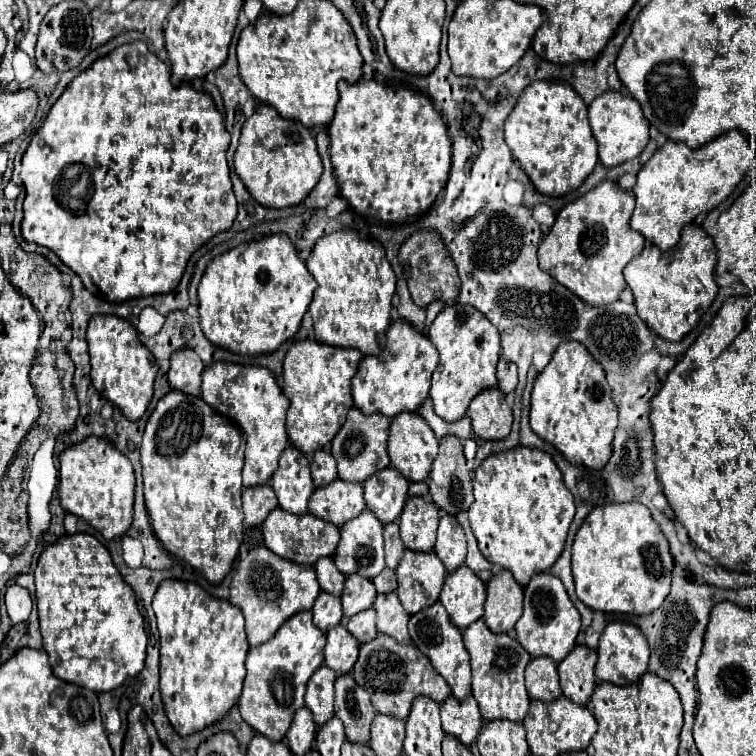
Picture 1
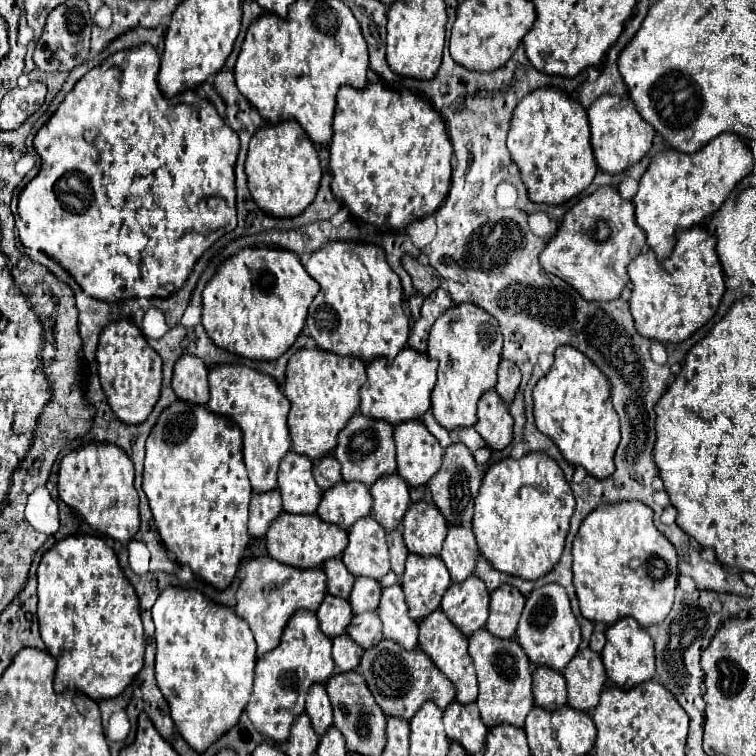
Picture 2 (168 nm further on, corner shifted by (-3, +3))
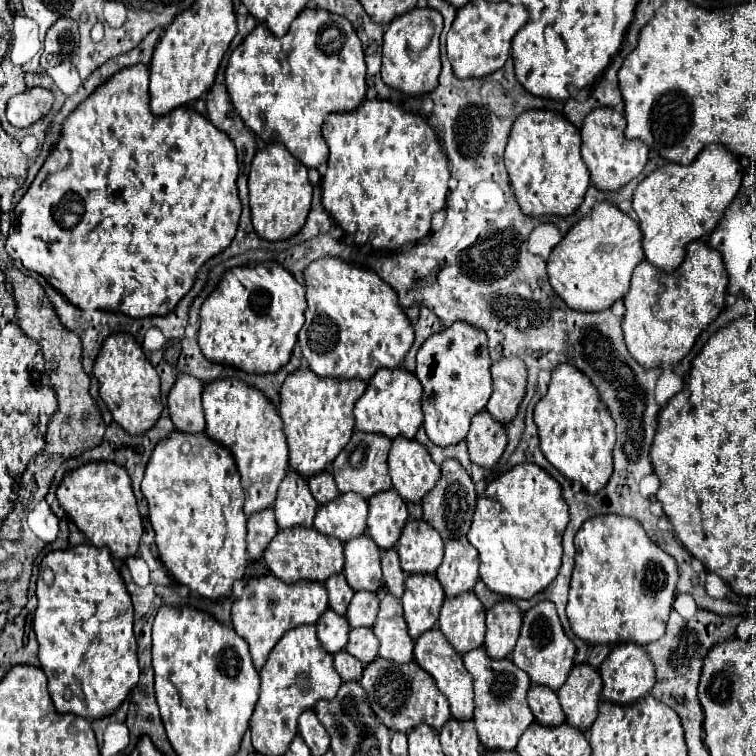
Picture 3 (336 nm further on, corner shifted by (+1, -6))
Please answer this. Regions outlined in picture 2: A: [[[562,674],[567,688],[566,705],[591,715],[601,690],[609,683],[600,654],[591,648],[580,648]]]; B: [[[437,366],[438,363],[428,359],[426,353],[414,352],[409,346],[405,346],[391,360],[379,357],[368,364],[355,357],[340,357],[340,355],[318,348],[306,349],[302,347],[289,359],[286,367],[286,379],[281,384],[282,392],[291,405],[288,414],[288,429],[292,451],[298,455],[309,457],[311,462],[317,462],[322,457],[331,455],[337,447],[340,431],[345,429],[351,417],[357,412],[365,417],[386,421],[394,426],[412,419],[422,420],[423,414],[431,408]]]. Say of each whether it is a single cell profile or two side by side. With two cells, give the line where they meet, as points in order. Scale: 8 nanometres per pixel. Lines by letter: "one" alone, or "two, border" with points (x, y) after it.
A: one
B: two, border (366, 364), (366, 379), (359, 389), (359, 411)

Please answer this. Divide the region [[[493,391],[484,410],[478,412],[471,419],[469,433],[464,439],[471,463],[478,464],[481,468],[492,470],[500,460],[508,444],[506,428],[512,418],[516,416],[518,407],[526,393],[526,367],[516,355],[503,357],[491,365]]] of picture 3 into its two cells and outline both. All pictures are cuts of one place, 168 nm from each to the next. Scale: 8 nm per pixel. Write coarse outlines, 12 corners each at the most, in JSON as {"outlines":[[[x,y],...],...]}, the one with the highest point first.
{"outlines":[[[516,355],[491,365],[487,413],[507,425],[526,393]],[[487,409],[473,416],[464,441],[471,463],[488,471],[508,444]]]}

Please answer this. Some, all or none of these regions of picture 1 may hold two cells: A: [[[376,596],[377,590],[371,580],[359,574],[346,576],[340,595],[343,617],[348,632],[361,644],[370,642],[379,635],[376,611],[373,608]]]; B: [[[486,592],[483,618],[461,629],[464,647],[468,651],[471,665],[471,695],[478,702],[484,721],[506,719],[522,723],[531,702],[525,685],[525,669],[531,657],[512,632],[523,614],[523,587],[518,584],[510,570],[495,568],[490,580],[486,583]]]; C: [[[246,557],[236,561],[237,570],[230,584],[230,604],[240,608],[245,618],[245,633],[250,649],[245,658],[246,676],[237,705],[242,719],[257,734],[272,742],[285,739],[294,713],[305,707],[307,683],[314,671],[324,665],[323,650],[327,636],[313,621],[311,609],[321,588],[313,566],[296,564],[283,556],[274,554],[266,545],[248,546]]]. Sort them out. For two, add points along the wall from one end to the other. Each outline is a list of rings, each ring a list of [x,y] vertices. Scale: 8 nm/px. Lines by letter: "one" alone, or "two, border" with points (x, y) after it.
A: two, border (372, 607), (362, 609), (345, 620)
B: two, border (483, 618), (483, 621), (493, 631), (511, 633)
C: two, border (310, 611), (297, 611), (271, 637), (258, 645), (250, 647)

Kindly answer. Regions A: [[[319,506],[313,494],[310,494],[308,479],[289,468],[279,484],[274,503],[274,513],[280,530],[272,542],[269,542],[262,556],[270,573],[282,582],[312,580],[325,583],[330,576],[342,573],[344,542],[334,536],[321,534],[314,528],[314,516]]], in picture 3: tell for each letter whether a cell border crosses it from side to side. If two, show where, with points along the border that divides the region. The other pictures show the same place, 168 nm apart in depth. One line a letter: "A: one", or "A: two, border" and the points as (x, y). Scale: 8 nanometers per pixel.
A: two, border (313, 527), (293, 525), (280, 529)

